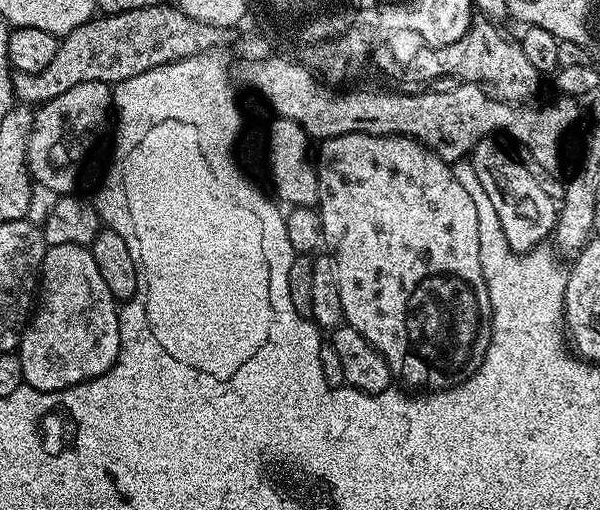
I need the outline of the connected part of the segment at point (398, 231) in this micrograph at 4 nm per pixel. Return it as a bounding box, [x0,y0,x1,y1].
[315,134,493,390]

